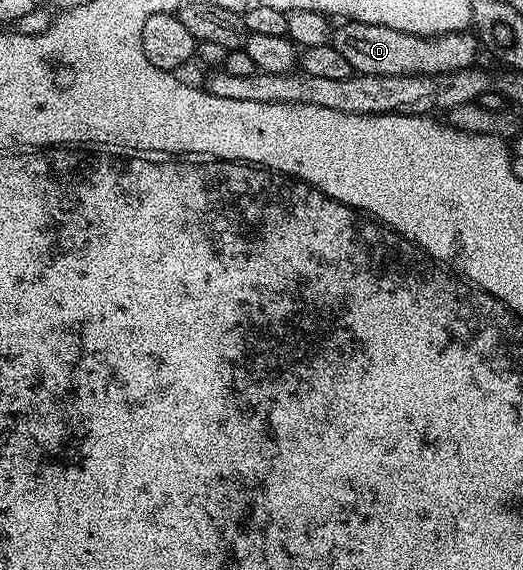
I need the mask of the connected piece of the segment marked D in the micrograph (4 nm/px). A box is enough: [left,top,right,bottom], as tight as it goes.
[330,20,481,75]

